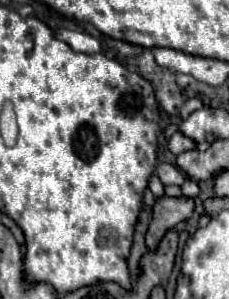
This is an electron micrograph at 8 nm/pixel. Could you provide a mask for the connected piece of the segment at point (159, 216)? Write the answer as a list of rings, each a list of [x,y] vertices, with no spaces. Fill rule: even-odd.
[[[164,196],[158,200],[152,208],[152,222],[146,232],[146,246],[148,250],[156,250],[158,242],[164,238],[168,230],[172,230],[176,224],[188,220],[194,212],[194,200],[180,196],[180,198],[170,198]]]

